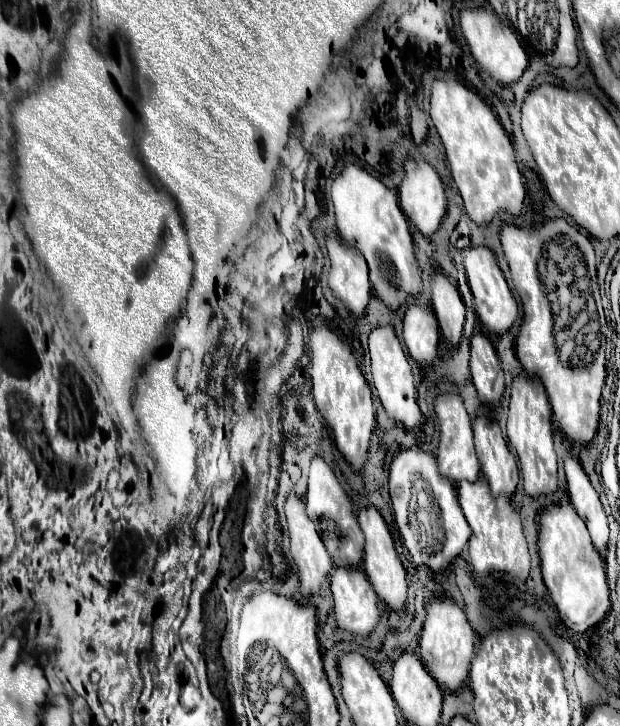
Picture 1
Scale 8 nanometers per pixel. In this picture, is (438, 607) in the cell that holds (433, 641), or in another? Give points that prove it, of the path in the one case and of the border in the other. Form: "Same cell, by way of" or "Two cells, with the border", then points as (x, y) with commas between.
Same cell, by way of (435, 624)

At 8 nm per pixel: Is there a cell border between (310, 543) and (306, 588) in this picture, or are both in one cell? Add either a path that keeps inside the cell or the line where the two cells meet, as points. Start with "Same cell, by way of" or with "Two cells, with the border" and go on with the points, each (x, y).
Same cell, by way of (313, 566)

